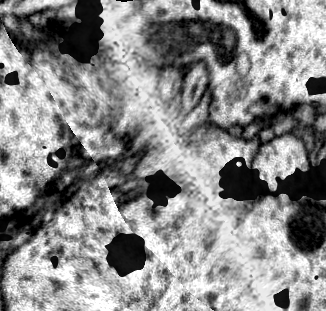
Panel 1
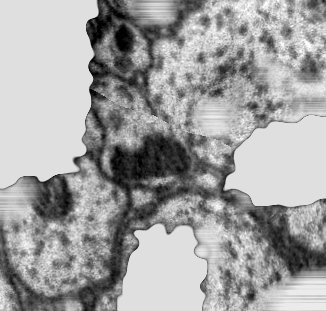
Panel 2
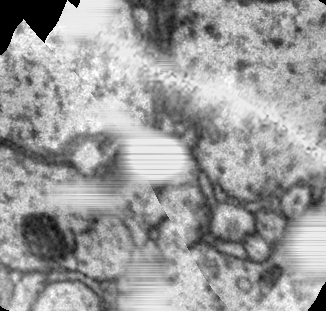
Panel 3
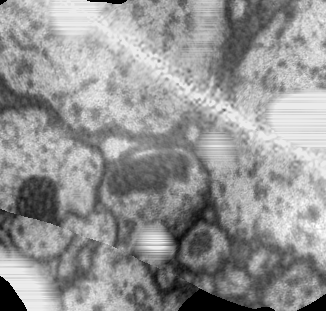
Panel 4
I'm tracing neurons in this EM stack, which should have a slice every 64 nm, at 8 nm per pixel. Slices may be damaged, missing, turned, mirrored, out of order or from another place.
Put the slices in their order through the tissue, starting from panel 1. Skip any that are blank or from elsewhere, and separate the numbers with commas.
1, 3, 4, 2

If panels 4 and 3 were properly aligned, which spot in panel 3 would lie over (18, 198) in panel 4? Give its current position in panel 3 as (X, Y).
(27, 245)

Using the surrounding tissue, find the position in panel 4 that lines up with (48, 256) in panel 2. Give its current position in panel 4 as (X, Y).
(7, 155)

